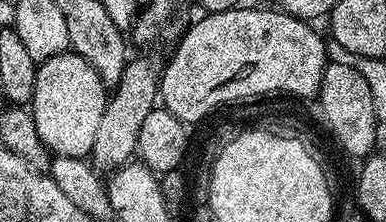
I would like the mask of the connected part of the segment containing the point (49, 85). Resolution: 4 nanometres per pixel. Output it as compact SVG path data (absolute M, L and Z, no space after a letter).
M70 49L38 64L29 110L37 125L37 133L52 156L78 159L90 156L93 140L97 137L97 125L101 125L108 98L108 88L101 77L97 77L93 65Z

